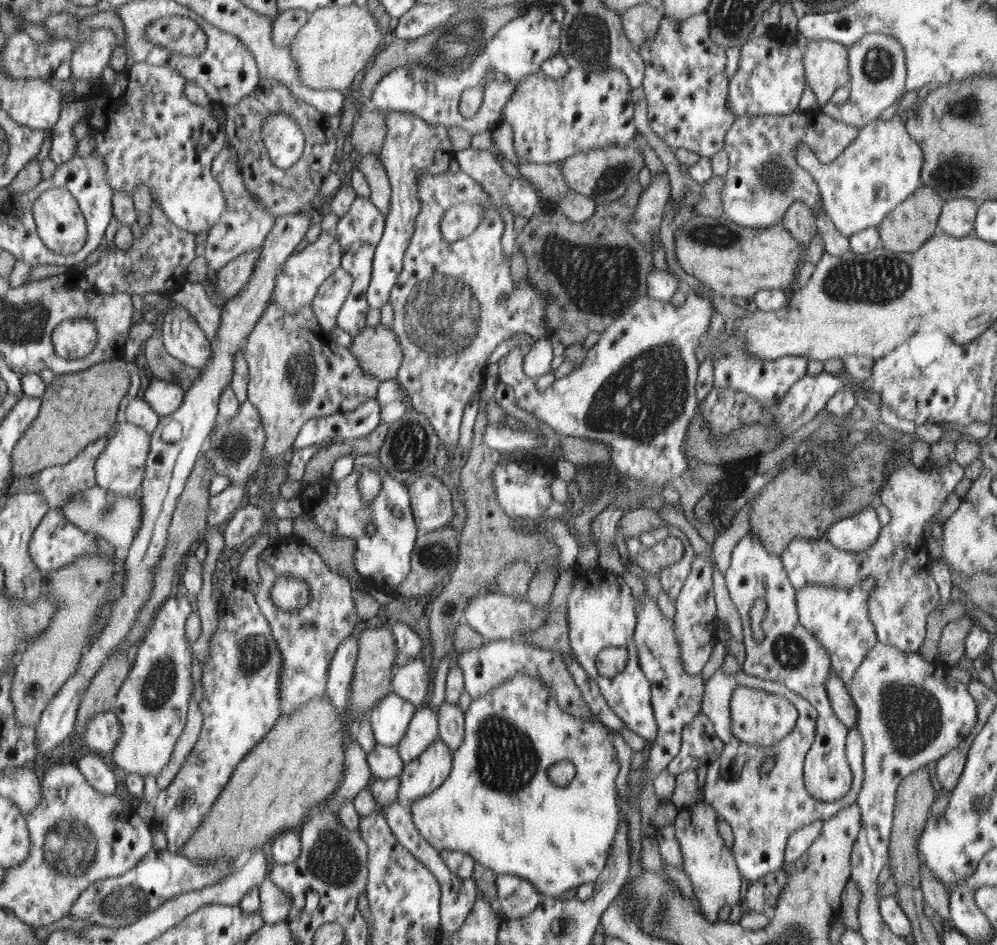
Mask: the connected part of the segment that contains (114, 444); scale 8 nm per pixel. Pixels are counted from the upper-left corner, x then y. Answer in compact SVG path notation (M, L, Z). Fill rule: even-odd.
M122 418L116 428L116 433L108 439L104 452L96 459L94 476L96 484L104 489L110 489L122 497L134 497L146 476L147 459L151 454L151 434L142 427Z

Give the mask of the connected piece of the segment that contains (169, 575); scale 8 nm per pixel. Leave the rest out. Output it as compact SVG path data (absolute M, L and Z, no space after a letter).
M200 461L196 462L195 468L192 470L192 474L188 477L186 488L183 490L183 494L179 497L179 502L176 505L174 517L171 519L170 536L168 536L167 548L162 553L162 559L156 569L156 575L154 575L154 585L152 585L152 591L150 591L150 597L148 601L140 607L136 617L136 622L132 625L132 629L126 633L126 637L116 645L113 654L110 657L115 656L116 652L122 652L122 650L136 649L141 640L146 636L146 633L151 628L153 619L155 618L158 609L162 607L162 603L166 601L170 594L172 594L172 584L174 584L174 576L176 576L176 564L182 560L190 548L190 545L198 541L202 536L203 531L207 527L207 511L208 501L210 501L210 481L214 473L206 471L201 465Z

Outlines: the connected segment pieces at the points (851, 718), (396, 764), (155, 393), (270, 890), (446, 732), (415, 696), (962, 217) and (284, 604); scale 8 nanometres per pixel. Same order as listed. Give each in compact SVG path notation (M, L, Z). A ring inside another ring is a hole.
M830 671L826 679L826 692L830 705L836 717L849 729L855 729L857 724L857 709L847 690L846 684L840 679L836 671Z
M376 744L373 752L367 756L371 775L378 779L399 778L403 774L404 762L396 747Z
M154 378L144 392L144 400L163 418L172 414L182 404L184 390L170 382Z
M265 878L259 888L260 914L265 924L284 923L291 910L292 899L271 878Z
M444 702L439 709L439 735L452 751L457 750L464 741L465 714L455 704Z
M416 659L397 667L394 674L393 692L410 702L420 705L430 690L430 676L423 660Z
M972 199L944 201L937 222L938 232L954 238L973 235L978 202Z
M279 574L272 585L272 602L282 610L300 609L310 604L309 585L302 579Z

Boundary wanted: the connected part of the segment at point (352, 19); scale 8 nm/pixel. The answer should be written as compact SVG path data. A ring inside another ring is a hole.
M355 2L343 7L324 7L309 14L306 24L298 32L290 54L298 65L300 83L319 90L339 90L350 88L360 70L370 64L368 60L376 54L382 42L382 30L376 18L366 5Z

